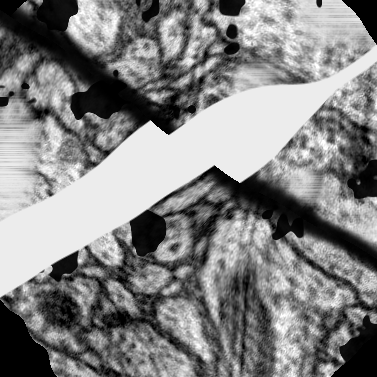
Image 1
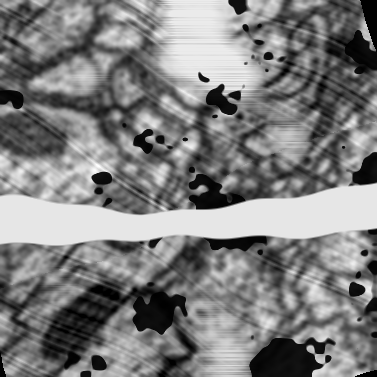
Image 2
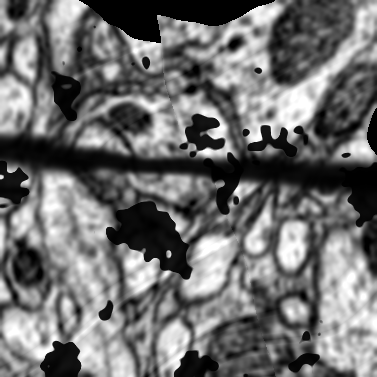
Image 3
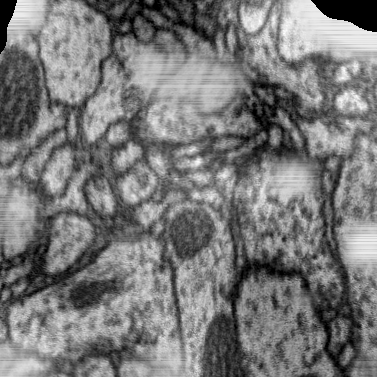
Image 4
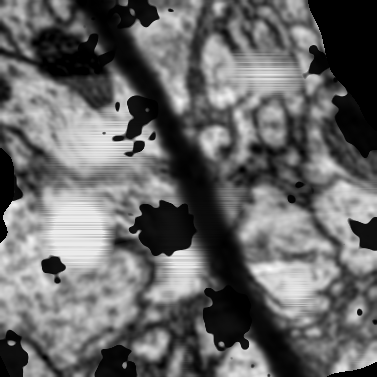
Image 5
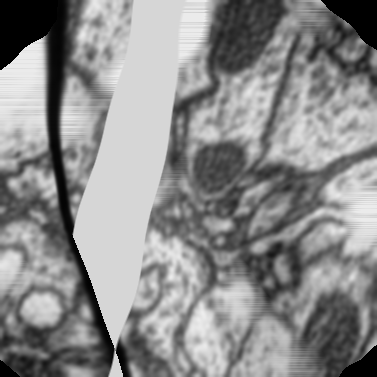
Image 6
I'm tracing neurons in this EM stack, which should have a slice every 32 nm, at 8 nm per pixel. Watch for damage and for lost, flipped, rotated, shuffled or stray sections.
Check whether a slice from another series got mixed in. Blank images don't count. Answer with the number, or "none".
3

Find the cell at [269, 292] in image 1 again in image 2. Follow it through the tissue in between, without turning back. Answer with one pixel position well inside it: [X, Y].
[27, 163]

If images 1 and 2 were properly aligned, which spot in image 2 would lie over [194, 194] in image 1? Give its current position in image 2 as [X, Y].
[183, 157]

